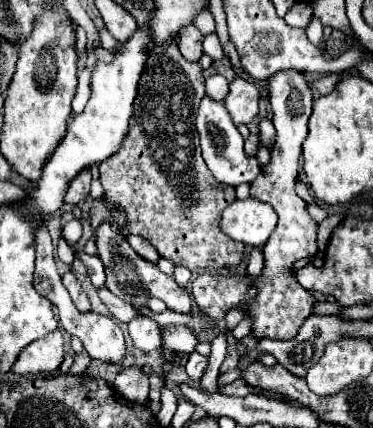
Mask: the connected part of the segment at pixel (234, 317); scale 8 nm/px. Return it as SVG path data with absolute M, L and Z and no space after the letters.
M234 307L225 317L226 329L231 331L243 320L243 307Z

